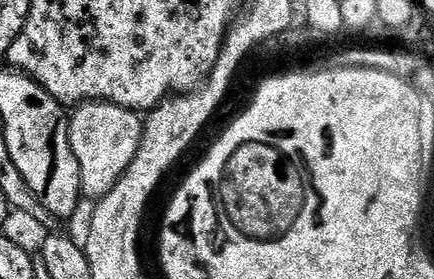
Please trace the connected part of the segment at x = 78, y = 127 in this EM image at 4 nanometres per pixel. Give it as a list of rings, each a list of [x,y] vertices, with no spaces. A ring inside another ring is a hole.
[[[80,102],[71,109],[71,112],[72,117],[69,120],[67,117],[66,120],[66,131],[74,158],[78,158],[80,187],[83,195],[85,197],[94,196],[93,198],[104,197],[115,185],[121,173],[127,169],[128,164],[131,163],[137,150],[139,150],[142,133],[141,117],[135,111],[119,108],[117,104],[103,102]]]

